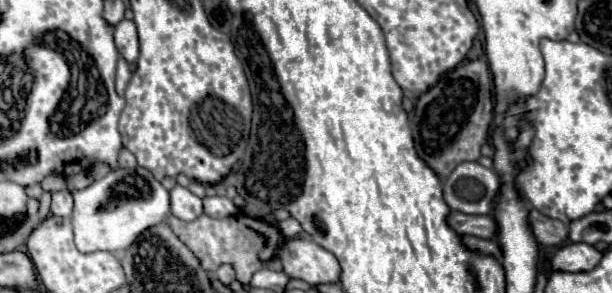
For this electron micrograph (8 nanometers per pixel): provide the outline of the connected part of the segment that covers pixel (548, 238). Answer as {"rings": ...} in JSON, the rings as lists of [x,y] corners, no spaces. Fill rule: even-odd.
{"rings":[[[530,209],[528,223],[538,243],[542,245],[560,245],[568,239],[568,227],[564,223],[560,223],[558,219],[550,219],[536,209]]]}

